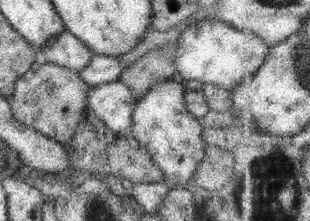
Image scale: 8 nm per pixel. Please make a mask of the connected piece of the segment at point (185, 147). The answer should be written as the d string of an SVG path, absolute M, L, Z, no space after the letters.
M176 77L152 84L152 88L148 88L135 103L127 131L150 154L152 162L166 176L169 184L177 187L185 184L196 171L207 145L201 138L202 124L186 110L184 93L184 85Z

